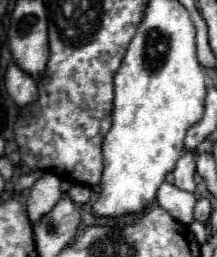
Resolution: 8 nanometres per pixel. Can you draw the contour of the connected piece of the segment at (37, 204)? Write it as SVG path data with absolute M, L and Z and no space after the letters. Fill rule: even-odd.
M37 180L35 186L31 188L31 194L27 200L27 210L29 210L31 222L35 222L35 218L41 218L43 214L47 214L47 210L51 210L55 206L55 202L59 202L59 198L63 196L61 184L57 184L57 182L59 180Z

